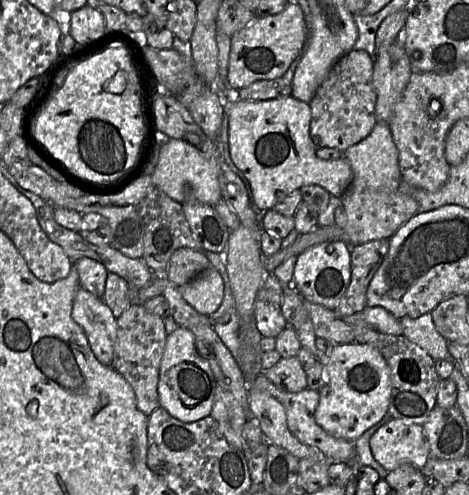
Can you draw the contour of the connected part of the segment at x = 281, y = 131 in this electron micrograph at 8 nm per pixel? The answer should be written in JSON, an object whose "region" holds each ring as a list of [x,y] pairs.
{"region":[[[217,31],[216,40],[219,75],[226,90],[224,111],[229,116],[230,155],[250,183],[254,204],[260,210],[272,210],[278,194],[291,193],[306,185],[318,185],[341,198],[354,180],[353,171],[344,157],[325,161],[316,156],[317,149],[310,136],[310,105],[293,96],[270,100],[238,99],[238,90],[227,84],[231,37]]]}

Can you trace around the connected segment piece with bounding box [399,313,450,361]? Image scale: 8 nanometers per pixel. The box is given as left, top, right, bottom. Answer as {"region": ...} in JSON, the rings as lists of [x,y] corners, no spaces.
{"region":[[[431,313],[418,318],[409,316],[399,319],[403,335],[420,346],[433,360],[450,358],[448,341],[437,331]]]}

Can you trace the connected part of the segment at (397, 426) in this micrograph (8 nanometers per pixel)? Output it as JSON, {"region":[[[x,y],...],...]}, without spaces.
{"region":[[[392,418],[370,438],[370,449],[388,472],[402,465],[421,470],[430,459],[430,447],[422,425]]]}

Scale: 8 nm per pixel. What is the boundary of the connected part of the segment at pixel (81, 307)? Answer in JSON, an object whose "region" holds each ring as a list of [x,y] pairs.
{"region":[[[78,288],[73,302],[72,317],[83,329],[97,360],[112,366],[117,338],[117,319],[111,309],[89,291]]]}

